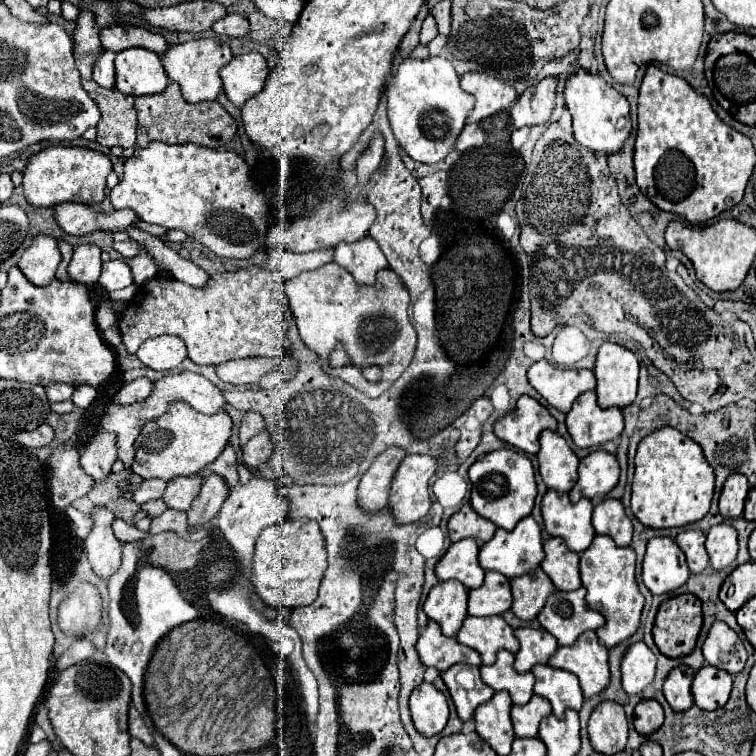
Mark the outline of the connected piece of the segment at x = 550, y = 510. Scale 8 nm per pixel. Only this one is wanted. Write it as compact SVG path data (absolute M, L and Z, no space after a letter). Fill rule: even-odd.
M548 490L542 498L544 528L550 536L564 538L570 550L584 552L596 536L592 528L592 508L594 506L590 500L572 504L568 500L568 494Z

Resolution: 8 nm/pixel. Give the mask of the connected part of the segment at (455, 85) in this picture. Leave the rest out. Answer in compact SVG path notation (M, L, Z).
M432 56L416 60L404 58L384 88L388 98L388 120L398 144L406 154L424 164L436 164L454 152L456 136L464 128L464 120L474 106L474 96L460 88L460 78L450 60Z

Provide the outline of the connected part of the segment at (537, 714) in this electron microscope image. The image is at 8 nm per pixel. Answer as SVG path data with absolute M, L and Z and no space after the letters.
M532 696L528 704L524 706L512 706L512 724L514 732L520 738L534 738L538 736L538 724L544 716L552 714L552 708L548 700L542 696Z

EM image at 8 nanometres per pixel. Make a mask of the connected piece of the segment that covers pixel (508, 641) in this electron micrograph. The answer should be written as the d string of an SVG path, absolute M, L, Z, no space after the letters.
M466 616L464 624L456 632L456 640L468 648L474 648L480 654L482 664L492 664L500 648L512 654L518 650L514 630L504 622L502 616Z

